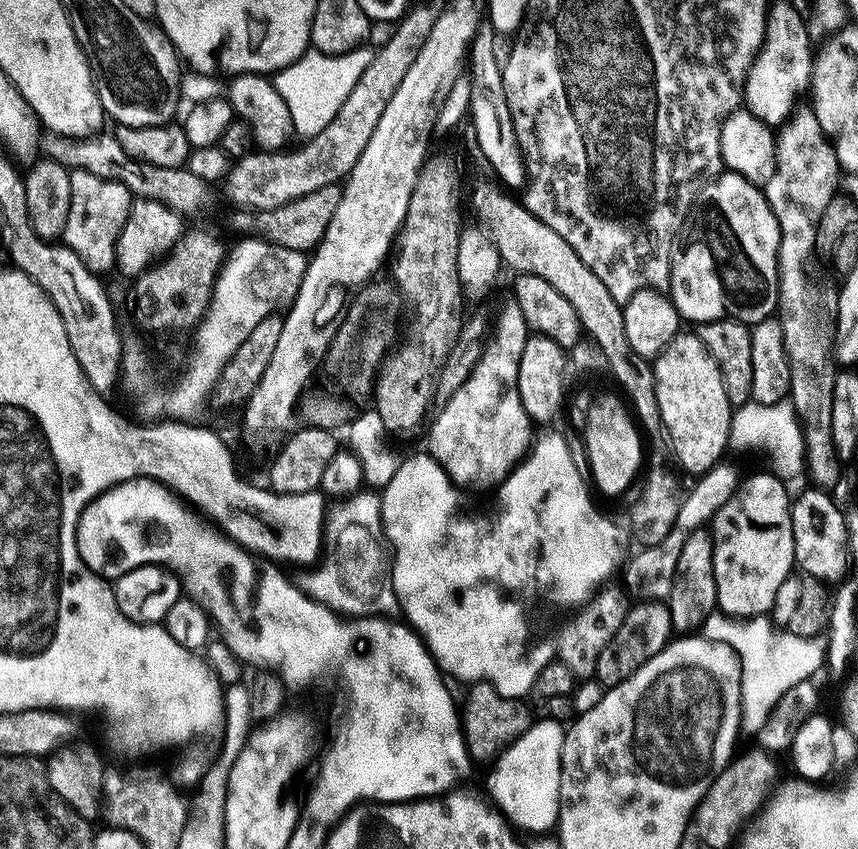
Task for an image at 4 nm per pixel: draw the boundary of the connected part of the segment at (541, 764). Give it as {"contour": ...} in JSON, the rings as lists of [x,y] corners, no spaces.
{"contour":[[[543,719],[537,724],[536,721],[529,723],[527,730],[516,739],[520,752],[520,804],[502,813],[513,829],[546,832],[560,819],[560,759],[566,728],[559,720]]]}

